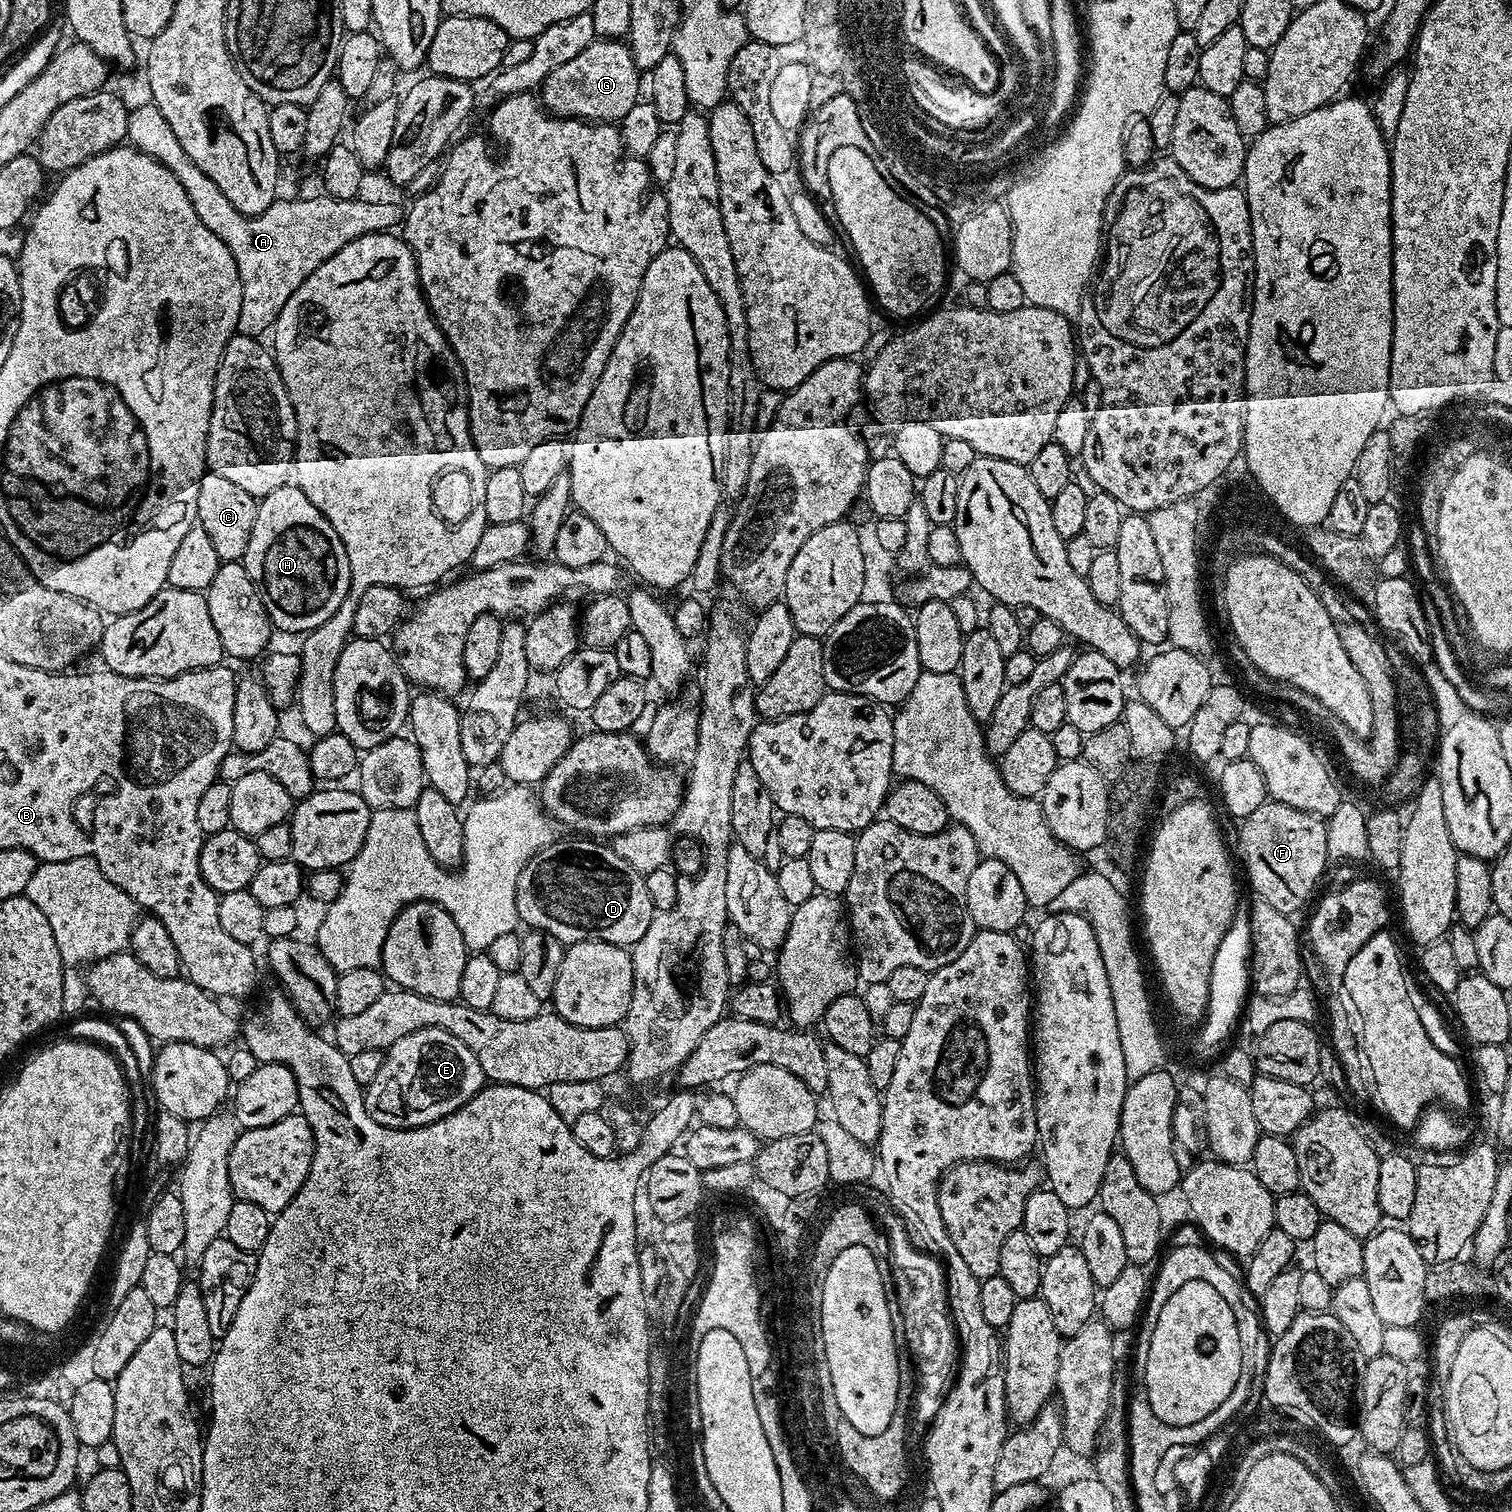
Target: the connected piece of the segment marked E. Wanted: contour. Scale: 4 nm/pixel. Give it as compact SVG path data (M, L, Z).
M422 1028L406 1038L398 1038L384 1052L382 1070L364 1088L364 1105L387 1128L417 1128L438 1122L458 1110L486 1086L486 1077L478 1058L462 1046L454 1034L441 1028Z

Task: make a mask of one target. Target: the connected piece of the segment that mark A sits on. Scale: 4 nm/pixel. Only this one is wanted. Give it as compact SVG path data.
M145 102L129 113L126 138L140 152L154 158L176 175L202 226L214 230L214 234L218 234L218 238L226 245L226 250L234 254L234 266L238 266L242 282L241 317L275 318L282 314L282 306L286 306L290 294L294 294L294 290L298 290L298 286L302 286L302 282L306 282L306 278L318 270L322 259L320 242L336 242L336 230L320 230L320 222L304 222L304 214L280 214L280 198L260 215L242 214L236 206L231 205L226 194L190 162L174 130L151 102Z

